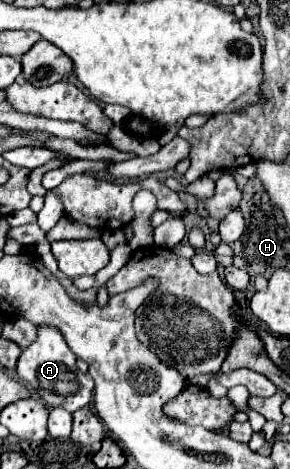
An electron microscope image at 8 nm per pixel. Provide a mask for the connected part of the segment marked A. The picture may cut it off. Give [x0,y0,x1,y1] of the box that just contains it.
[17,327,93,413]

